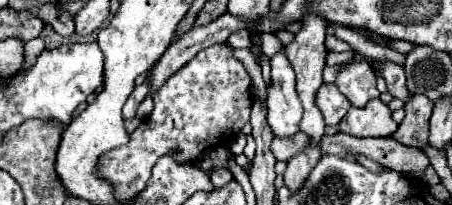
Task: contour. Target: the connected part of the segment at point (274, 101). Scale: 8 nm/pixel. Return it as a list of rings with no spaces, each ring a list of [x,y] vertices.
[[[280,50],[270,58],[272,80],[268,86],[268,124],[278,138],[288,138],[296,134],[302,118],[302,104],[296,94],[296,76]]]

